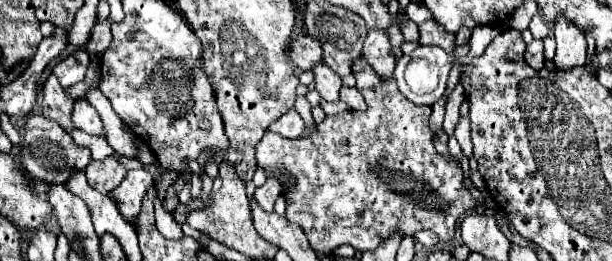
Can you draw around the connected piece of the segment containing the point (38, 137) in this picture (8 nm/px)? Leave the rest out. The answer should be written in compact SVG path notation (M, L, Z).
M29 115L25 121L25 143L21 145L21 165L39 181L47 185L65 185L73 169L85 169L91 161L91 151L79 147L69 133L57 125L57 121L45 119L43 115Z

